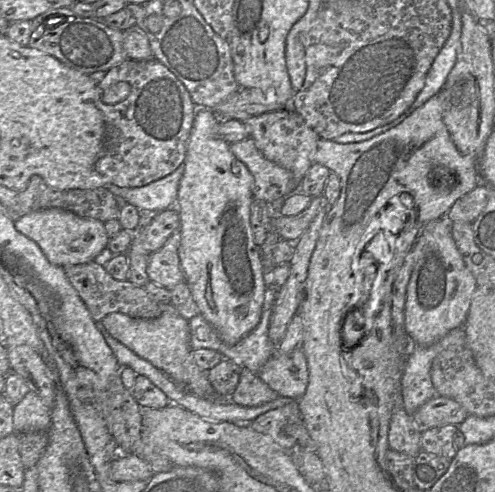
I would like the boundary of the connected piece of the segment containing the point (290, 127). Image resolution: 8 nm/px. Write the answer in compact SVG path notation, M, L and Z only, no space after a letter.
M292 107L253 116L245 120L244 123L257 149L266 159L292 174L298 191L306 172L315 163L314 156L318 141L321 139L318 134L306 124L303 117Z

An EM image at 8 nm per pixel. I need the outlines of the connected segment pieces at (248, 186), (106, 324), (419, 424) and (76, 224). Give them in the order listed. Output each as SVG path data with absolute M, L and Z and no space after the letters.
M198 108L190 137L187 144L186 155L184 159L184 173L179 183L176 209L180 217L181 241L178 249L180 266L184 273L192 297L197 304L200 315L215 329L219 338L227 345L233 346L243 337L249 334L260 322L262 311L268 303L267 286L264 281L263 264L260 255L260 249L254 242L254 237L250 225L250 206L254 200L253 184L254 179L246 165L238 160L230 149L230 144L222 139L218 134L221 119L208 108Z
M164 312L157 318L153 319L141 319L132 318L123 313L111 313L105 316L101 321L105 330L118 342L129 348L139 357L147 360L153 366L165 373L172 381L174 381L180 389L196 397L213 400L213 399L230 399L230 398L218 398L218 394L208 379L206 371L200 369L194 362L192 357L192 347L190 345L190 327L188 320L184 319L178 313Z
M435 396L420 406L411 415L411 419L417 430L422 433L447 424L458 426L467 415L464 407L457 401L445 396Z
M46 208L28 213L18 219L14 226L19 233L40 247L51 264L61 267L92 262L107 248L109 241L103 222L60 208Z

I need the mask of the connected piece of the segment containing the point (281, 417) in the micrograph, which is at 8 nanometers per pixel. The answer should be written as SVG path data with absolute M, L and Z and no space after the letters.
M298 400L271 410L250 422L248 425L257 432L270 436L281 448L288 451L296 446L296 440L283 432L291 416L301 415Z

